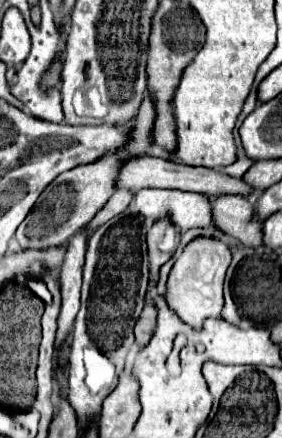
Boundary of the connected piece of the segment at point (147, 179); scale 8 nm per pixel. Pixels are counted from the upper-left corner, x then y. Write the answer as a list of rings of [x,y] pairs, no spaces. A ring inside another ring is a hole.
[[[141,155],[141,157],[133,159],[131,163],[125,163],[125,173],[121,173],[121,179],[117,179],[117,187],[125,187],[125,189],[145,189],[145,187],[181,189],[181,191],[203,193],[209,199],[213,199],[217,195],[225,195],[225,193],[233,193],[233,195],[249,195],[251,193],[251,187],[247,187],[243,183],[243,179],[233,179],[229,175],[215,171],[215,169],[191,167],[185,163],[177,163],[177,161],[153,157],[153,155]]]

